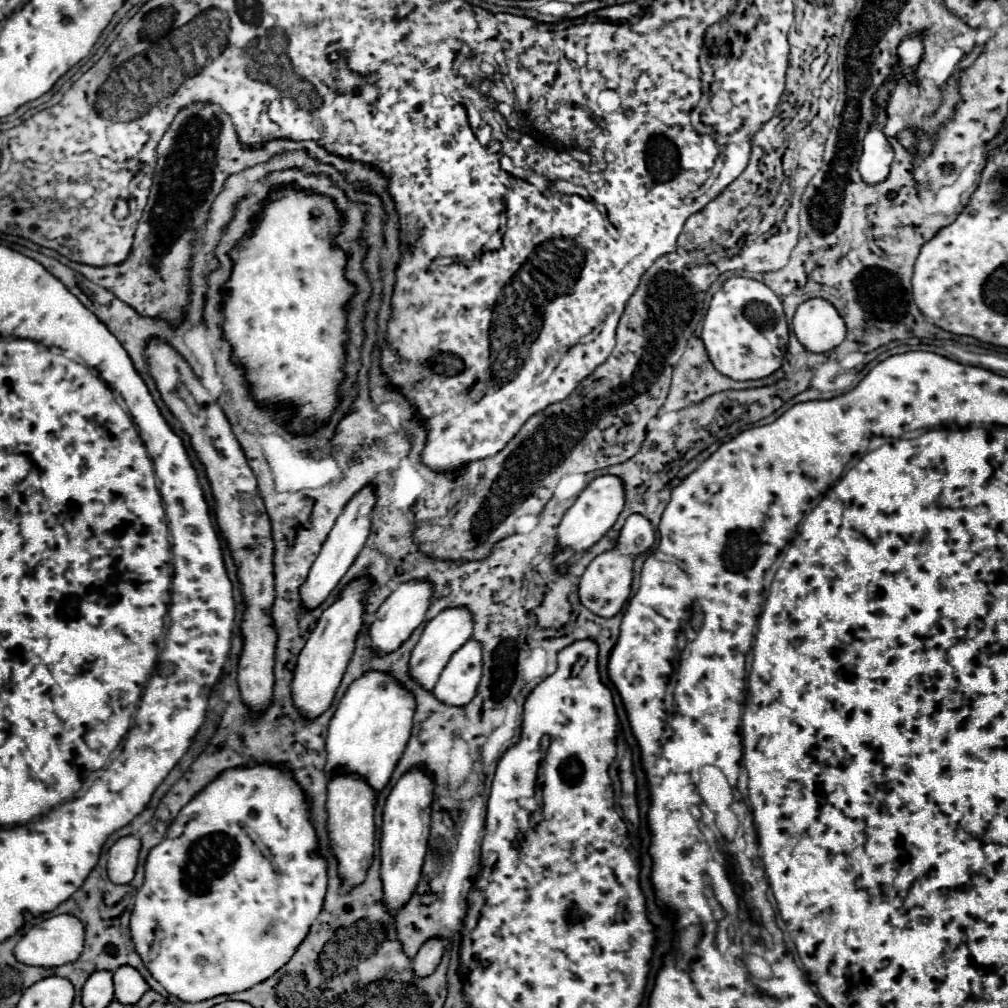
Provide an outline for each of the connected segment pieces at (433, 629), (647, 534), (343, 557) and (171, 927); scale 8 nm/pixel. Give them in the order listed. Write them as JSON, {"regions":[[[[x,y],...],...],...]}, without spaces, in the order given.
{"regions":[[[[448,608],[444,612],[440,612],[436,618],[432,618],[418,644],[414,646],[412,654],[410,654],[410,662],[408,662],[408,674],[410,678],[416,680],[418,686],[422,686],[424,690],[432,692],[432,688],[436,686],[438,678],[440,678],[440,672],[444,670],[444,666],[448,664],[450,656],[470,640],[472,636],[472,628],[474,628],[474,622],[470,620],[470,612],[466,612],[466,608]]],[[[630,514],[624,523],[624,528],[618,537],[614,550],[604,552],[596,556],[580,580],[580,600],[586,608],[590,608],[594,614],[612,618],[616,616],[624,602],[630,596],[630,584],[632,584],[632,562],[634,556],[649,551],[656,539],[656,533],[650,520],[646,520],[642,514]]],[[[366,486],[362,488],[344,508],[344,512],[340,514],[340,518],[336,520],[332,532],[328,534],[326,542],[322,544],[322,550],[318,554],[318,558],[314,560],[306,582],[300,586],[300,604],[306,610],[314,610],[318,608],[328,594],[336,588],[336,584],[340,582],[340,578],[346,574],[346,570],[350,568],[350,564],[356,560],[358,552],[362,550],[362,544],[366,542],[366,536],[370,534],[370,512],[374,508],[376,496],[374,496],[374,488]]],[[[238,768],[238,772],[222,772],[222,776],[214,780],[214,784],[206,786],[206,792],[202,792],[202,796],[196,796],[186,808],[182,808],[180,818],[186,820],[182,834],[176,838],[166,836],[162,844],[154,846],[148,854],[144,884],[136,892],[134,910],[130,916],[130,934],[136,952],[150,970],[152,978],[168,994],[184,1002],[202,1002],[218,994],[234,994],[248,990],[254,984],[260,984],[266,978],[270,978],[278,968],[282,968],[290,960],[298,944],[302,944],[302,940],[306,938],[310,924],[316,920],[318,912],[322,910],[328,886],[328,874],[326,874],[326,860],[312,854],[316,850],[316,832],[314,828],[310,828],[310,820],[306,820],[306,800],[302,800],[302,796],[298,796],[298,788],[294,788],[294,784],[290,784],[290,780],[282,776],[282,772],[274,772],[274,768]]]]}

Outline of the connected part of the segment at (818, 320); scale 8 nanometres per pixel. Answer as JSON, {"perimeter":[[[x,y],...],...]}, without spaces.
{"perimeter":[[[812,298],[798,306],[792,330],[798,342],[816,354],[836,348],[846,338],[844,320],[838,316],[836,308],[822,298]]]}

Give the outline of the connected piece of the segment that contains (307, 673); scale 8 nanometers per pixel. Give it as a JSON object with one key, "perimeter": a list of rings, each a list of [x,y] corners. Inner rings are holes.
{"perimeter":[[[348,584],[340,592],[338,600],[322,612],[316,628],[310,632],[306,646],[298,656],[292,678],[292,704],[306,720],[314,720],[324,714],[334,700],[346,664],[350,662],[350,652],[354,652],[354,636],[358,636],[362,628],[362,592],[366,592],[362,584]]]}

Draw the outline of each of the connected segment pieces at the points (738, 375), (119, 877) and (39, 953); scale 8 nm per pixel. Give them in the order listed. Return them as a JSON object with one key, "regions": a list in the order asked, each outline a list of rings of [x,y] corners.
{"regions":[[[[734,276],[712,296],[702,340],[714,368],[732,380],[766,378],[782,366],[788,350],[788,324],[778,296],[762,282]]],[[[124,836],[108,852],[108,878],[114,884],[130,884],[138,866],[140,838]]],[[[60,914],[60,916],[54,916],[54,918],[42,920],[34,928],[30,928],[20,938],[20,942],[14,946],[14,956],[16,956],[18,962],[22,962],[26,966],[54,968],[54,966],[74,962],[82,952],[82,940],[84,940],[82,924],[78,924],[78,920],[74,920],[74,916],[70,916],[70,914]]]]}

